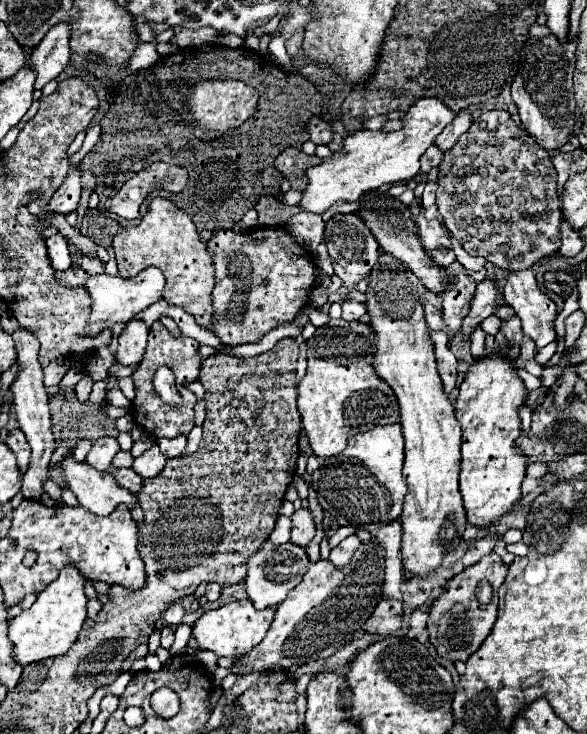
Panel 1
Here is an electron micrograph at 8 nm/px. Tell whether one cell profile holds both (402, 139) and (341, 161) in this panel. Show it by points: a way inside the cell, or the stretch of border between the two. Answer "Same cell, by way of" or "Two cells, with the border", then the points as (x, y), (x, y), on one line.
Same cell, by way of (382, 144)

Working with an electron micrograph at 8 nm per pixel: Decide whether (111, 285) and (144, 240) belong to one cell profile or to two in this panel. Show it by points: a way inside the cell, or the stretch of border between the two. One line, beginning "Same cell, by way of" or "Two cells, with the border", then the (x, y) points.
Two cells, with the border (119, 275), (122, 279), (133, 279), (144, 269), (150, 267), (159, 268), (165, 275), (166, 280), (162, 299)

